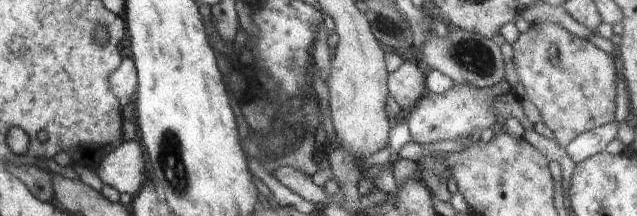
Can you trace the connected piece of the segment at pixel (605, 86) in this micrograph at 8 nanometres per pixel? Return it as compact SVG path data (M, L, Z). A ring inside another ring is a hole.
M553 22L530 25L527 32L519 32L512 50L512 63L519 82L524 87L524 95L538 108L542 115L543 130L548 130L553 135L559 147L565 149L576 136L613 122L618 78L618 64L614 55L603 52L590 40L578 38Z

